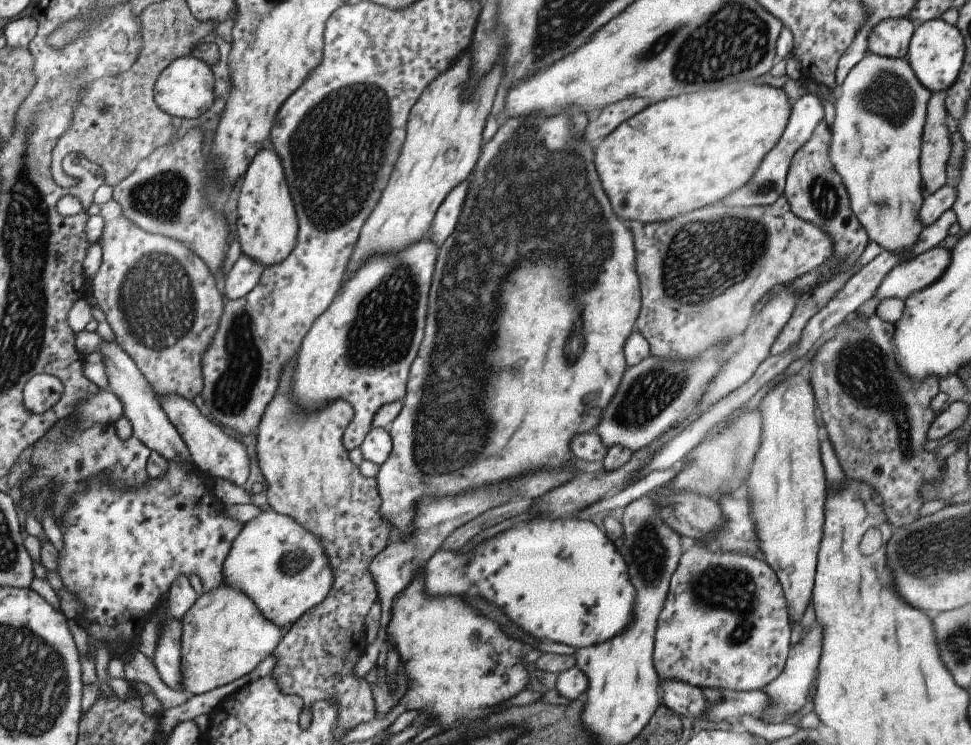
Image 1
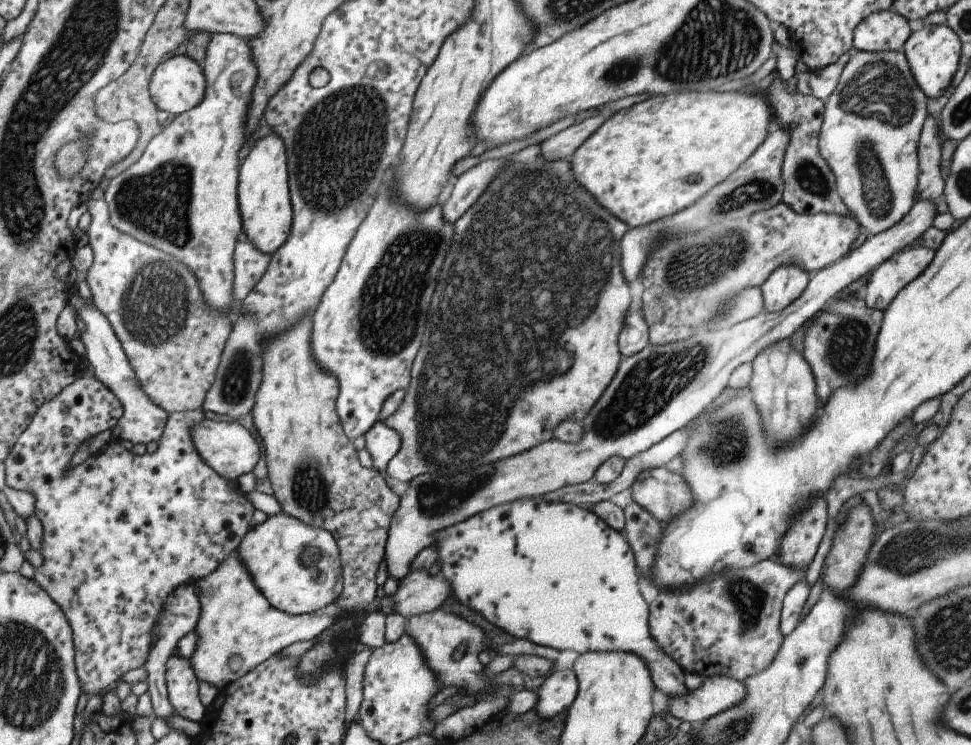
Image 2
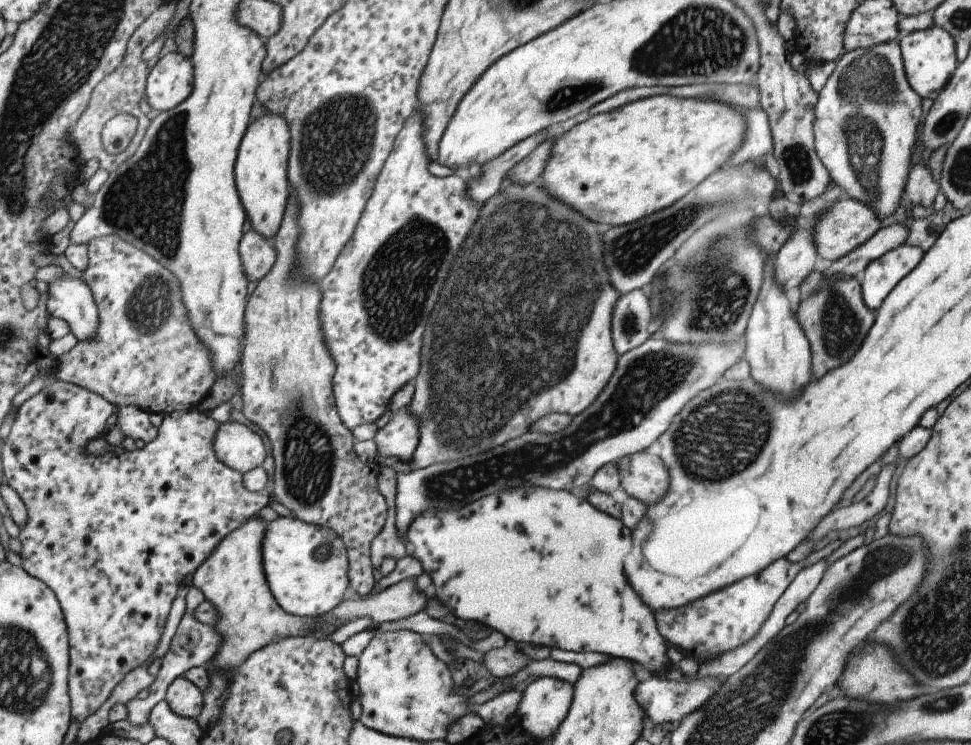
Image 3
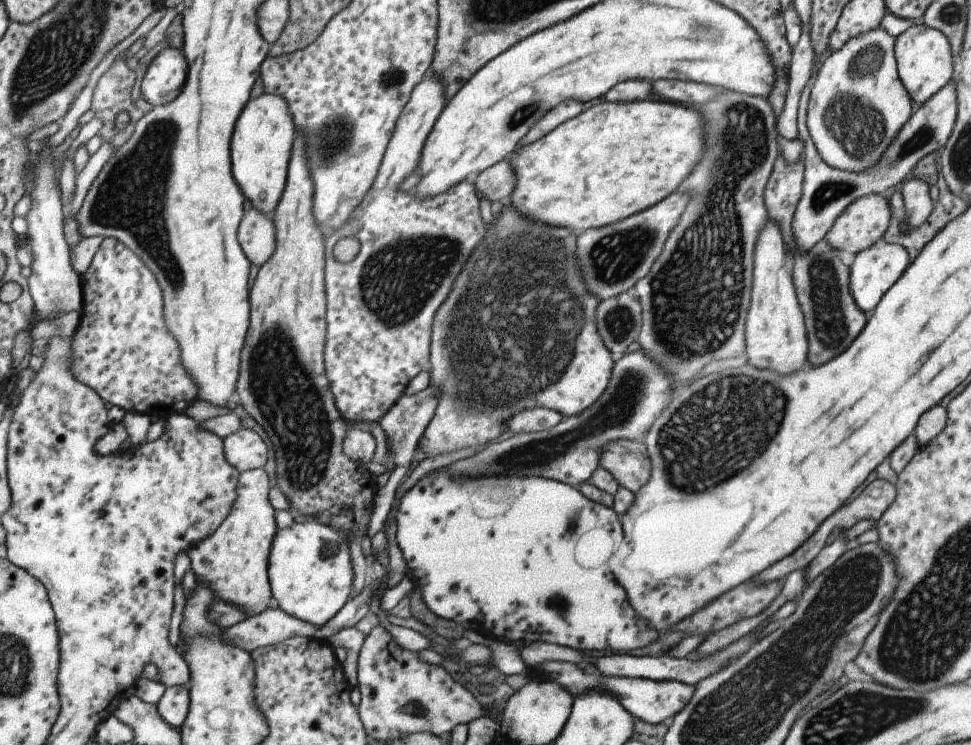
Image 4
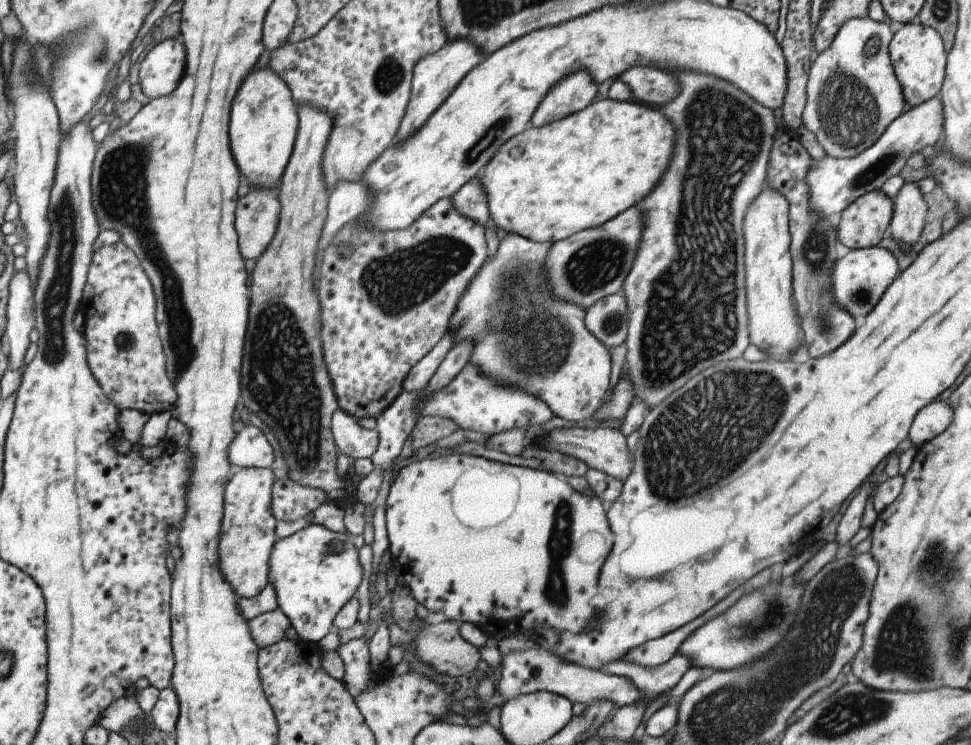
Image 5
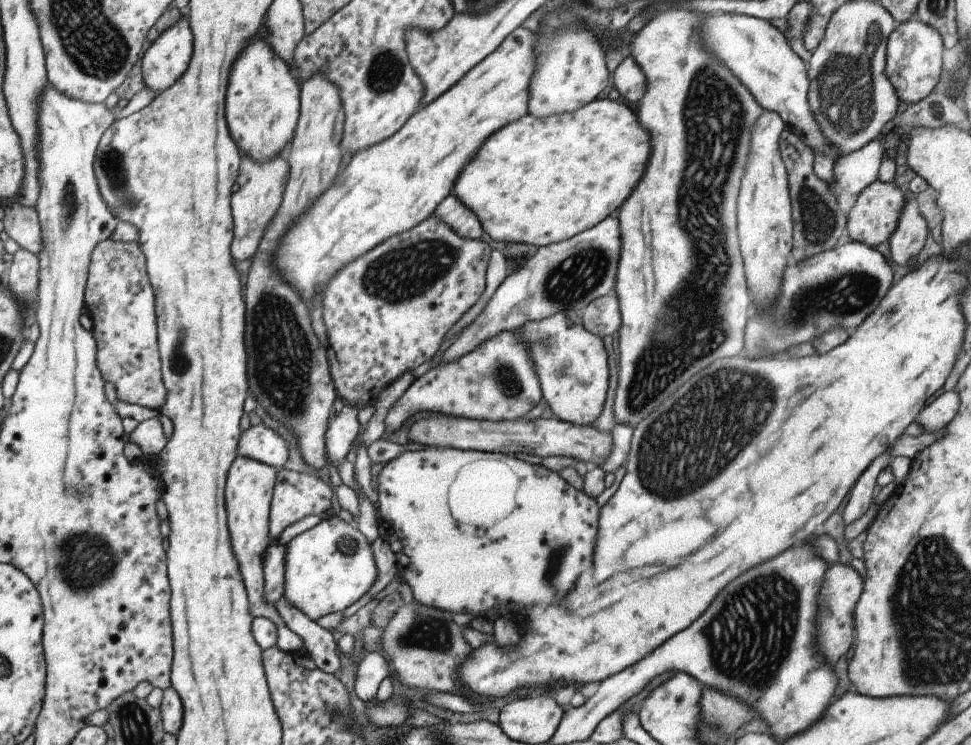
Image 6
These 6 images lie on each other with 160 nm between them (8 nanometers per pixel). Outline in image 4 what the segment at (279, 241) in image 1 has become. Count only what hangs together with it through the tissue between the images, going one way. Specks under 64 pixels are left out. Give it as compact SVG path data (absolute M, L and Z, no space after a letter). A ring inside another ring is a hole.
M263 92L241 113L233 137L233 172L253 208L273 216L288 185L288 168L298 136L289 103L281 95Z

